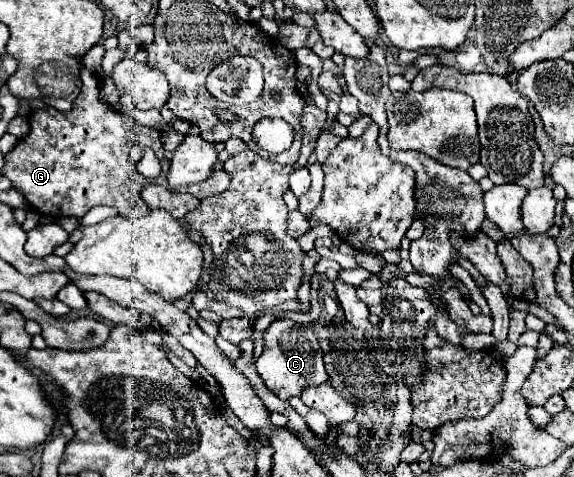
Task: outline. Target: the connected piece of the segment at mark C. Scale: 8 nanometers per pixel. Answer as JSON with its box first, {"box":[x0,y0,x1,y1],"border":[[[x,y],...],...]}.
{"box":[255,319,329,401],"border":[[[279,319],[269,325],[269,329],[265,331],[265,347],[259,359],[255,361],[255,367],[267,389],[273,391],[281,401],[289,401],[289,397],[295,395],[299,397],[303,389],[321,385],[329,379],[329,375],[325,375],[323,351],[313,329],[299,325],[291,319]]]}

